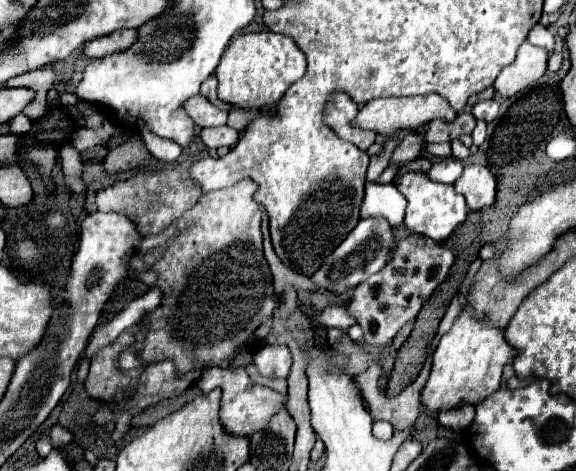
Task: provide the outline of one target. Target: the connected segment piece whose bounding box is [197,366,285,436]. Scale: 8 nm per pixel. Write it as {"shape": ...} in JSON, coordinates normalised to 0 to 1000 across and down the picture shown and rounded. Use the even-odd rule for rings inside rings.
{"shape":[[[359,781],[349,798],[349,807],[342,811],[345,824],[352,832],[363,832],[363,824],[384,820],[387,824],[387,849],[384,849],[384,900],[391,917],[401,921],[415,921],[415,926],[436,926],[436,917],[450,917],[457,909],[464,909],[464,892],[470,892],[470,883],[495,862],[495,841],[460,824],[460,820],[446,820],[436,811],[436,803],[429,798],[425,781]]]}

